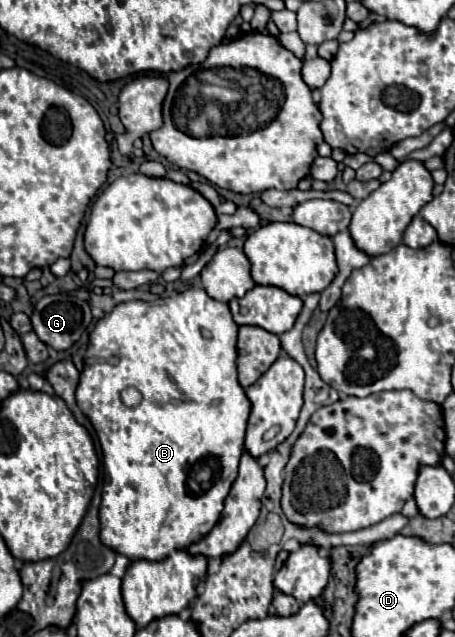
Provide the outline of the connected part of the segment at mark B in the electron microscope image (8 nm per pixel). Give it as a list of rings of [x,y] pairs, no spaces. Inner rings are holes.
[[[188,289],[184,293],[178,293],[176,297],[166,297],[158,301],[128,301],[114,307],[112,313],[104,315],[98,325],[94,327],[90,335],[90,345],[86,351],[84,371],[80,375],[80,383],[76,389],[76,401],[82,413],[90,419],[100,447],[102,447],[102,461],[104,469],[110,477],[110,483],[104,483],[102,487],[102,505],[100,505],[100,541],[110,547],[114,553],[120,553],[132,561],[146,559],[146,561],[162,561],[166,559],[174,549],[186,549],[194,541],[200,541],[218,521],[224,499],[238,475],[238,461],[244,453],[244,433],[246,433],[246,421],[250,415],[248,397],[244,389],[238,385],[236,377],[236,335],[238,325],[234,323],[230,309],[226,303],[216,301],[208,297],[204,289]],[[126,387],[136,387],[142,393],[142,403],[138,407],[126,407],[120,399],[120,391]]]

